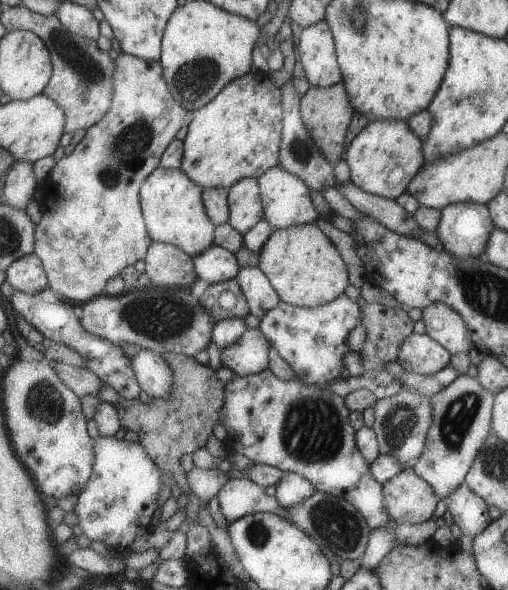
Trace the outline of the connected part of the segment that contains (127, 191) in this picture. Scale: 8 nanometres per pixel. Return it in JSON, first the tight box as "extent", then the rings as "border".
{"extent":[34,53,190,306],"border":[[[119,53],[114,60],[114,71],[112,74],[112,101],[109,108],[105,111],[103,118],[90,126],[83,138],[75,144],[73,151],[69,156],[61,157],[55,166],[49,171],[47,179],[49,184],[45,184],[45,205],[53,210],[41,210],[41,218],[34,225],[34,253],[39,257],[41,266],[46,274],[48,287],[55,292],[61,299],[73,305],[81,306],[84,302],[91,300],[93,297],[101,294],[105,283],[111,278],[120,274],[121,270],[127,265],[133,265],[137,260],[144,260],[150,242],[149,235],[146,231],[144,218],[140,209],[138,190],[140,184],[147,178],[150,172],[158,167],[161,153],[165,147],[173,140],[175,133],[181,126],[188,121],[190,112],[187,112],[176,100],[173,100],[169,92],[167,83],[163,78],[160,62],[147,61],[145,59],[134,57],[125,53]]]}

